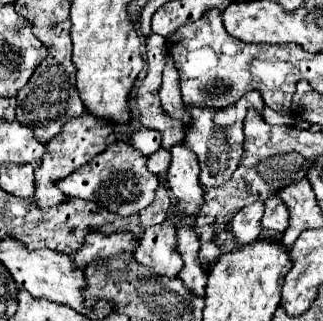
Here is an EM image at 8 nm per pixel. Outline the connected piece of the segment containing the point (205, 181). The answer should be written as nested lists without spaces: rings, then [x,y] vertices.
[[[249,91],[245,99],[239,99],[239,103],[235,103],[235,107],[227,107],[223,111],[199,111],[199,107],[185,107],[185,109],[191,113],[193,123],[187,125],[187,135],[183,145],[189,147],[199,157],[197,161],[201,165],[201,175],[199,175],[201,185],[219,187],[227,183],[235,173],[235,169],[239,167],[243,155],[243,119],[249,109],[261,111],[263,99],[259,93]]]

